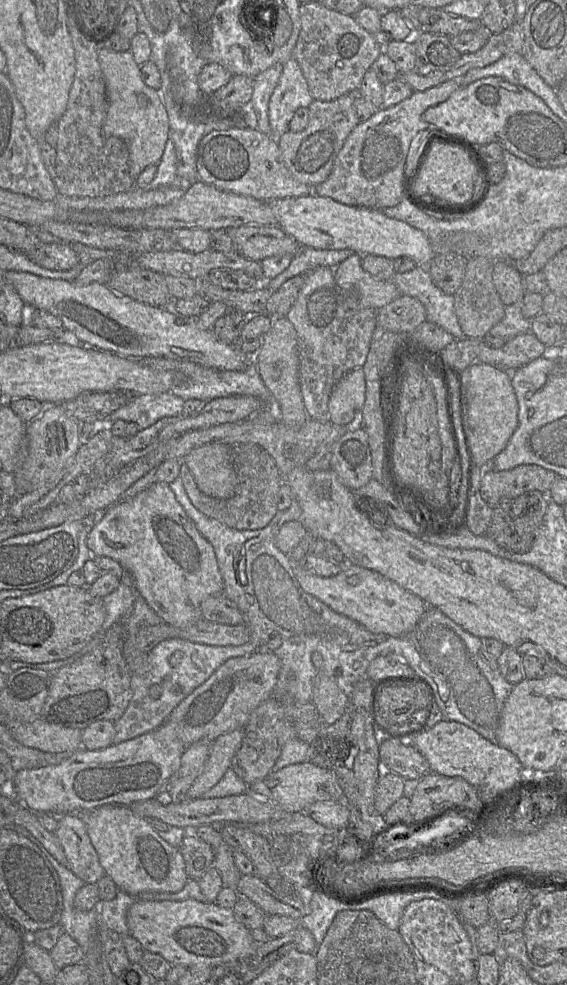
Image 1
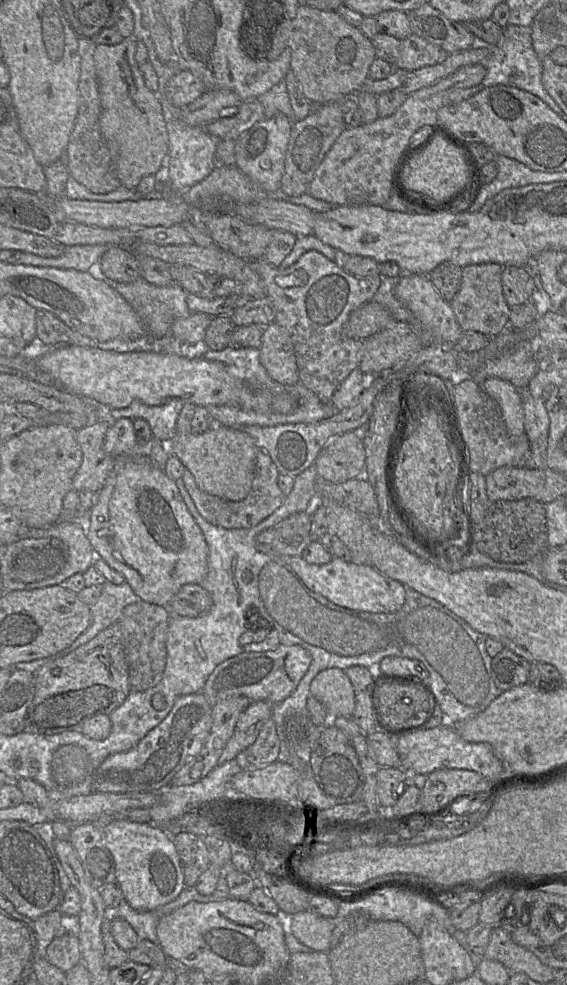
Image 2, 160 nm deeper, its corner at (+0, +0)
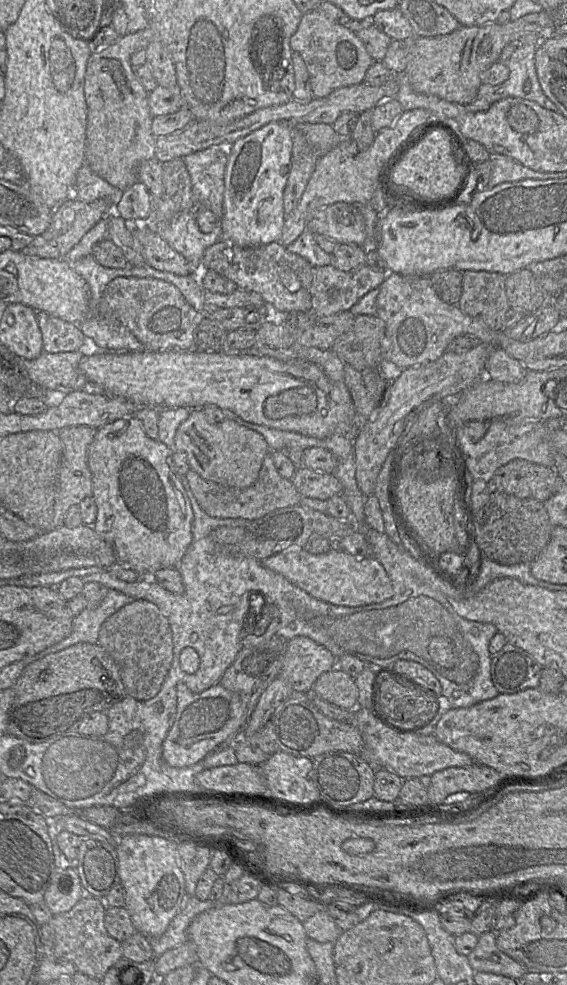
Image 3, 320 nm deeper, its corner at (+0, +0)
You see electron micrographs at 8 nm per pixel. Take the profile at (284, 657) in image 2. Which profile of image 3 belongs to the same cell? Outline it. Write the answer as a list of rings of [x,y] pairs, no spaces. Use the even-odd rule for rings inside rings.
[[[297,636],[287,642],[284,663],[278,677],[285,679],[293,691],[310,692],[321,674],[337,666],[337,659],[314,640]]]

